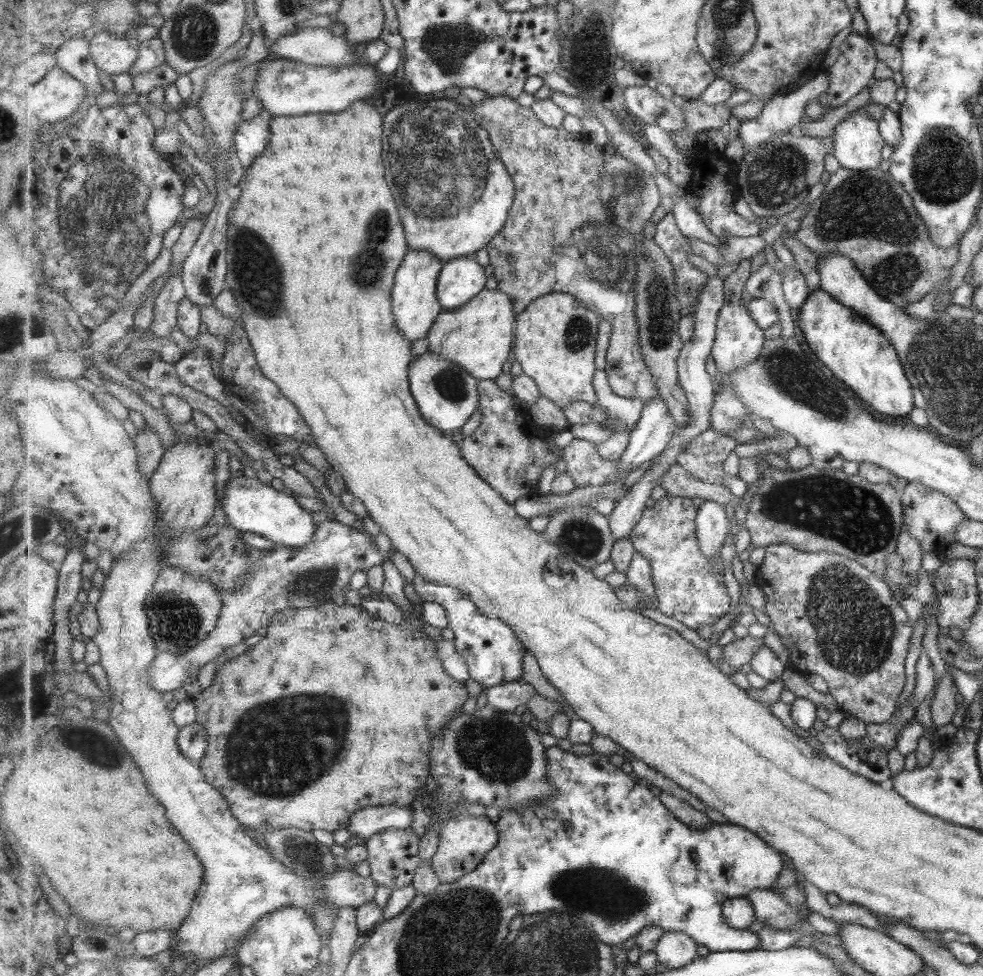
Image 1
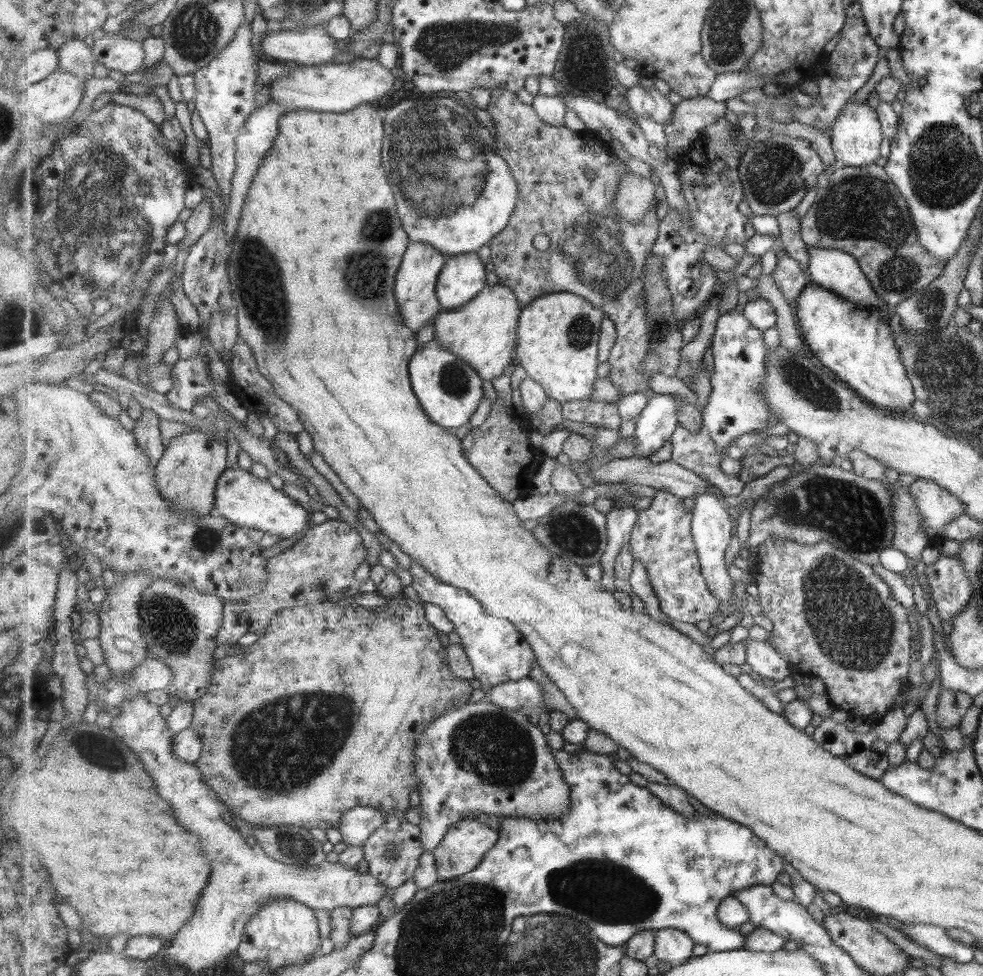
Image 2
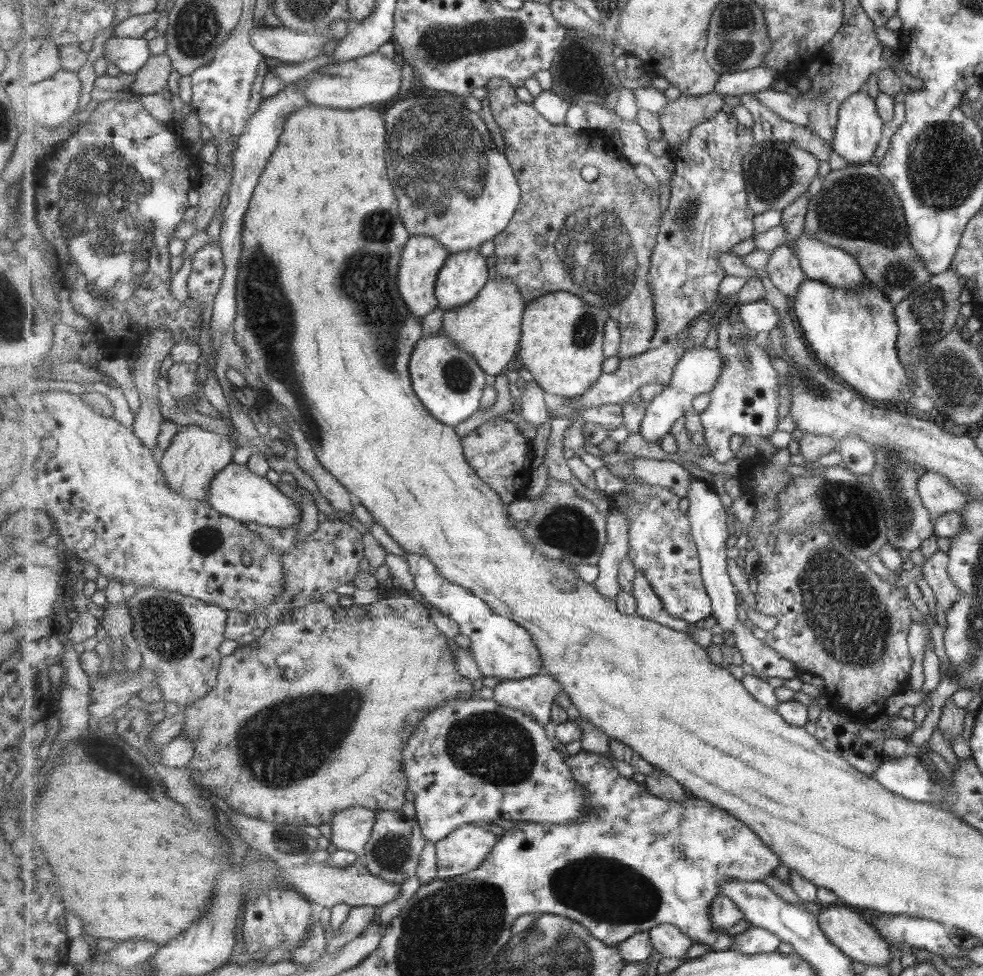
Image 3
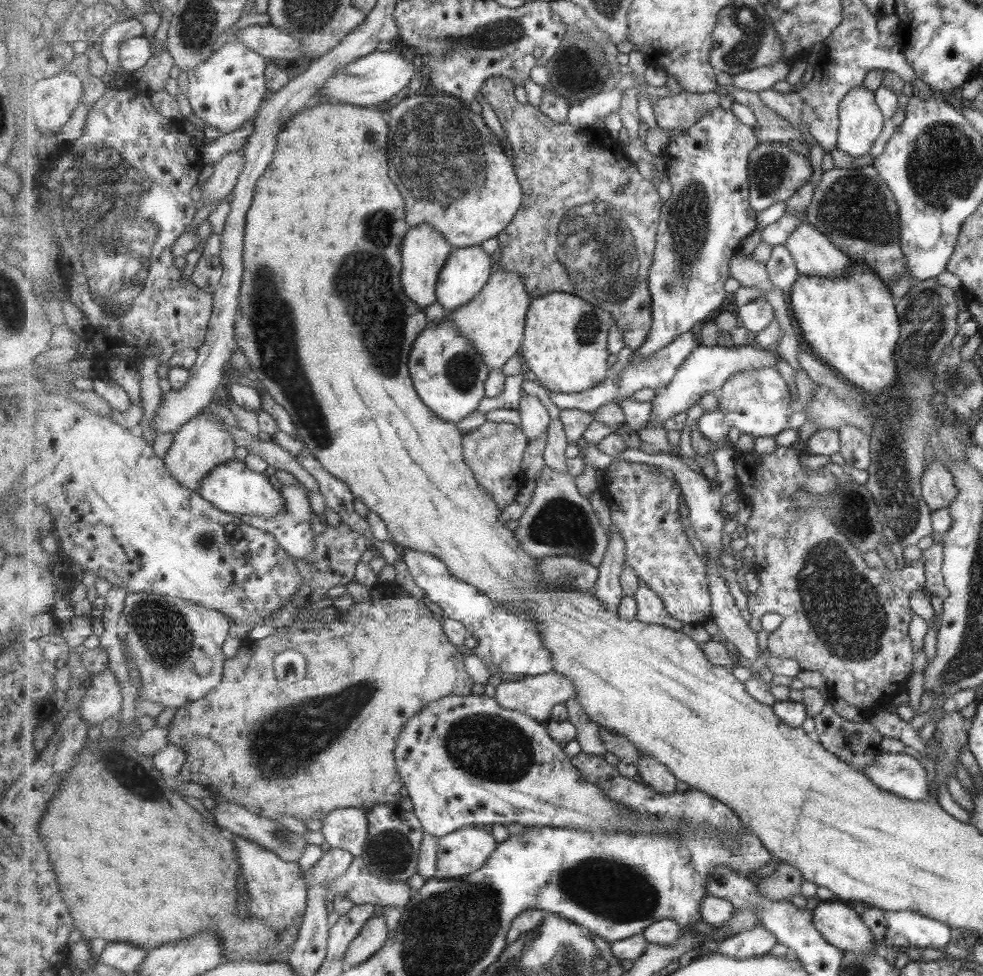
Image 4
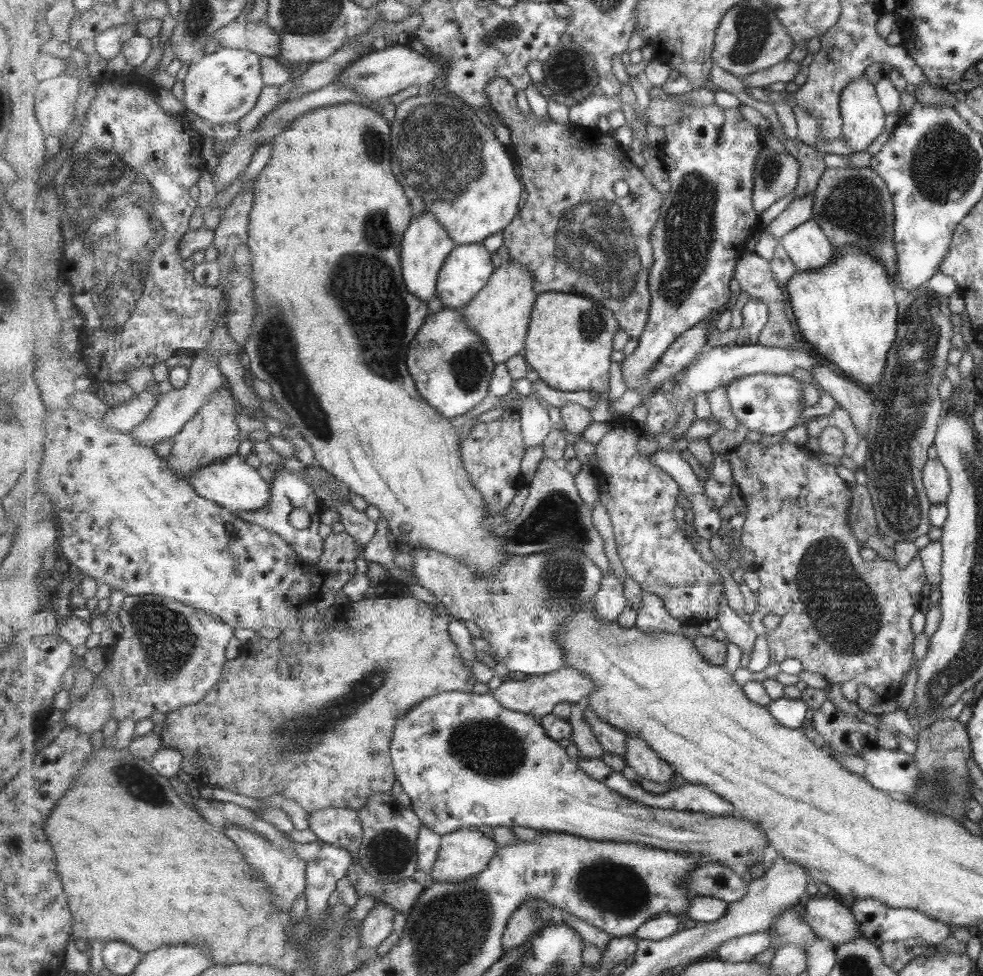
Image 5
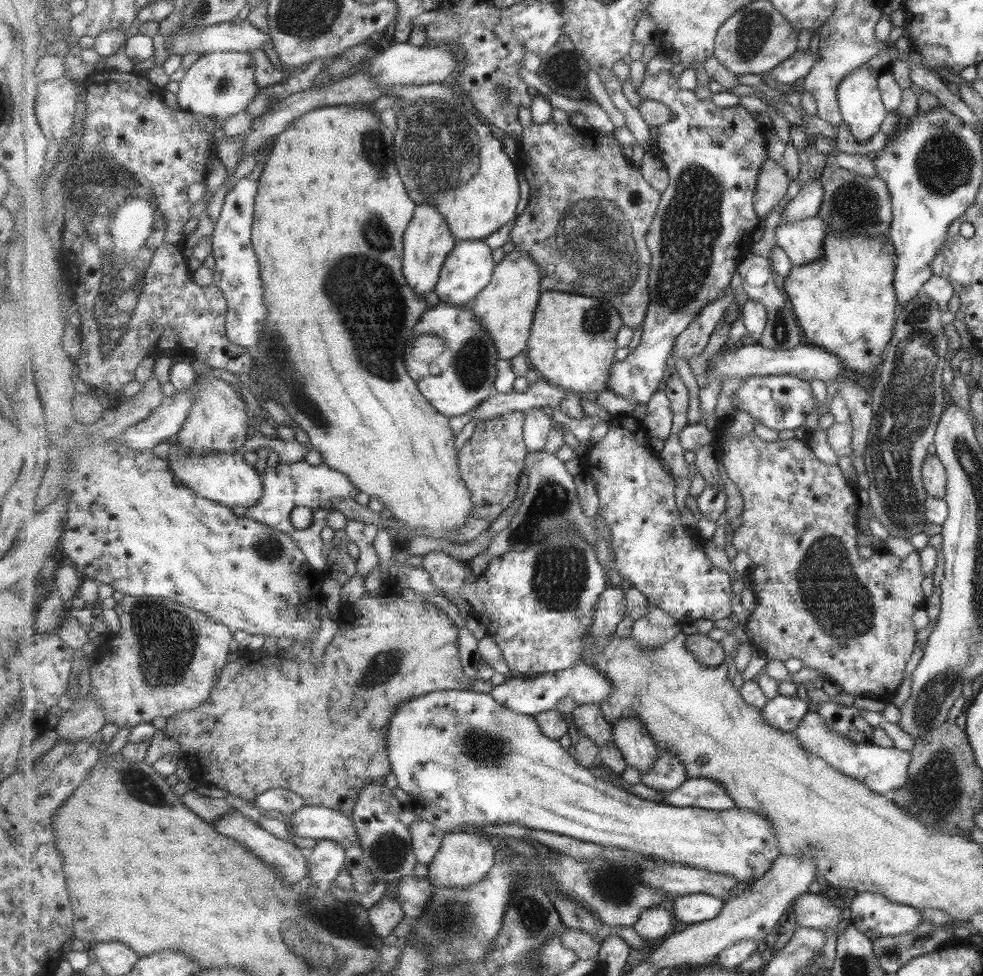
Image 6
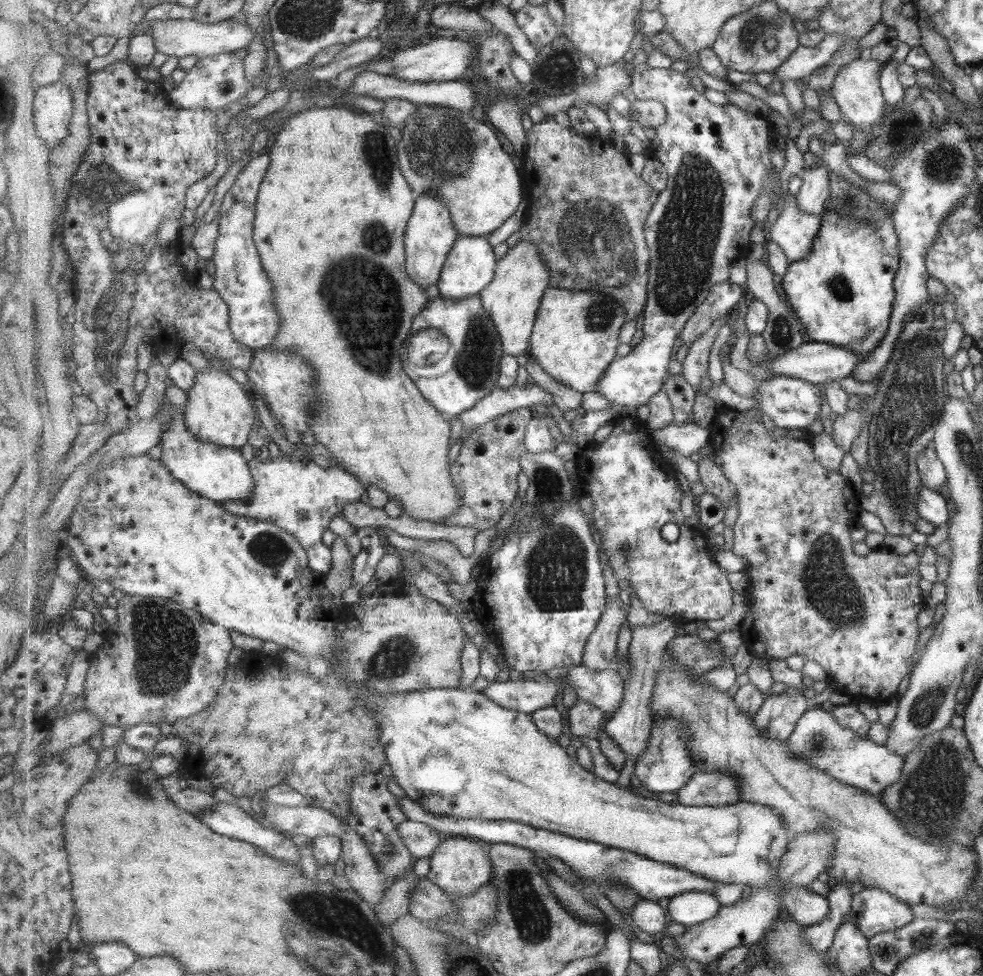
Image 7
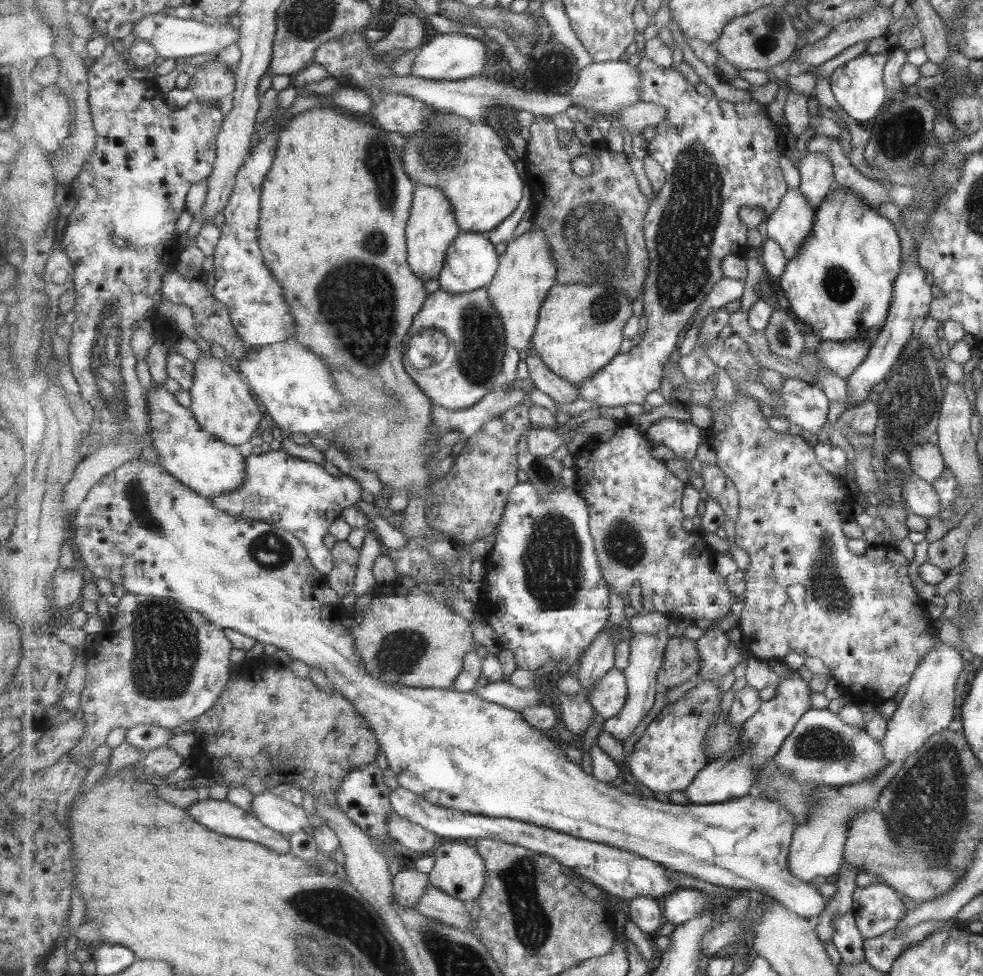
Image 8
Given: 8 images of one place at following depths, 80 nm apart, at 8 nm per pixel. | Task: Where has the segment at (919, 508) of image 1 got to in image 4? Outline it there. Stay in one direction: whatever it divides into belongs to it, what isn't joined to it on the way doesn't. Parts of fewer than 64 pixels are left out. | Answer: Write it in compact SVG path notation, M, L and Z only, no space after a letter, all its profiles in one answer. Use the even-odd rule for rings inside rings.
M931 462L922 475L922 494L930 510L948 508L954 500L958 488L954 486L953 476L939 462Z

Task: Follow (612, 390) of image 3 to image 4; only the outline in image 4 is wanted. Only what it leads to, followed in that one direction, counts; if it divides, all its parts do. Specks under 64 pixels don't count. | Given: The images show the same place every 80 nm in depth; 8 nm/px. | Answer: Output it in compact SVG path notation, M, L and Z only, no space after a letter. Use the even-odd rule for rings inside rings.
M697 330L683 334L677 337L669 346L666 346L663 350L655 352L647 358L644 358L644 356L636 356L636 353L633 353L633 355L629 357L627 365L615 381L612 379L613 375L610 375L607 380L599 383L599 386L577 392L577 394L561 394L561 392L549 391L552 403L560 410L581 410L587 413L595 413L599 408L605 406L607 402L613 402L615 399L623 400L633 398L633 394L637 394L637 392L645 388L665 389L675 378L681 366L686 363L691 353L701 345L700 342L697 341L698 336Z

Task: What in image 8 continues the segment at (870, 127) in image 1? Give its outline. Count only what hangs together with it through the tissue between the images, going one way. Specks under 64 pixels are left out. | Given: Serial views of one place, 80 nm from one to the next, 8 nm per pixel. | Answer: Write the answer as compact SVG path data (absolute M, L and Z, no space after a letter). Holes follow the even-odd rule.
M864 53L857 58L845 62L830 76L830 89L838 106L853 120L865 125L875 118L880 111L881 104L885 100L885 86L883 68L888 60L887 54L875 54L871 56Z

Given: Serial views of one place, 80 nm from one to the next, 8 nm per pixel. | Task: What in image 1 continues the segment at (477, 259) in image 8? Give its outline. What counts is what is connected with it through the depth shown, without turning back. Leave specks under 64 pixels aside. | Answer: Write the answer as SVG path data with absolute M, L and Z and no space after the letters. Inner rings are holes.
M465 255L444 263L438 282L438 297L447 311L473 301L485 289L485 267L474 256Z

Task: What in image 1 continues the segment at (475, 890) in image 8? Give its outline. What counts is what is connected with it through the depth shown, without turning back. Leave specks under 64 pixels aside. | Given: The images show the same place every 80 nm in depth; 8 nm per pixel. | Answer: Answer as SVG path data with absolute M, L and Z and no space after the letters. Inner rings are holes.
M459 812L443 822L438 852L432 858L432 865L440 878L441 885L458 882L459 878L471 874L482 864L487 854L498 845L499 839L498 826L488 817L474 817L468 813Z

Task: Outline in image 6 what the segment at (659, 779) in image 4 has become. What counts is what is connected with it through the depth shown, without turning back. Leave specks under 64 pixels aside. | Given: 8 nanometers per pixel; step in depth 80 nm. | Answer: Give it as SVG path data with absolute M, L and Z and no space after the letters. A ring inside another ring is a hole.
M629 715L613 723L612 729L615 746L627 764L640 774L648 771L658 759L660 751L644 722L635 715Z

